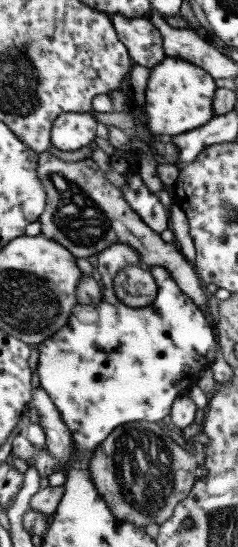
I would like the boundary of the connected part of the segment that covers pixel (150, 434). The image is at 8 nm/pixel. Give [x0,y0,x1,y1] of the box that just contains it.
[88,421,195,529]

